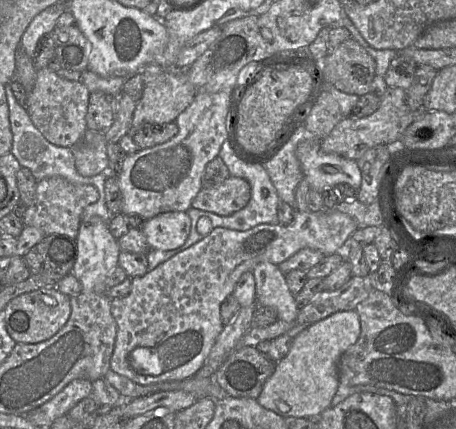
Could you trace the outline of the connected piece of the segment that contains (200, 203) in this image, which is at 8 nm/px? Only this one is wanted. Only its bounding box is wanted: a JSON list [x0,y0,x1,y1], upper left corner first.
[191,176,251,216]

